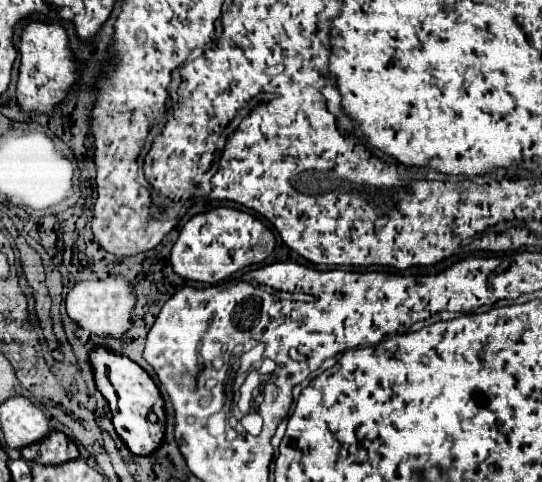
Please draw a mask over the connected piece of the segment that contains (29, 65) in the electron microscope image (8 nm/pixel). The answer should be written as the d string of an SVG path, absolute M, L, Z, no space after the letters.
M33 22L21 34L19 54L19 82L17 82L17 102L25 112L43 112L51 114L51 110L63 100L69 86L73 84L73 56L67 46L67 32L57 24Z

